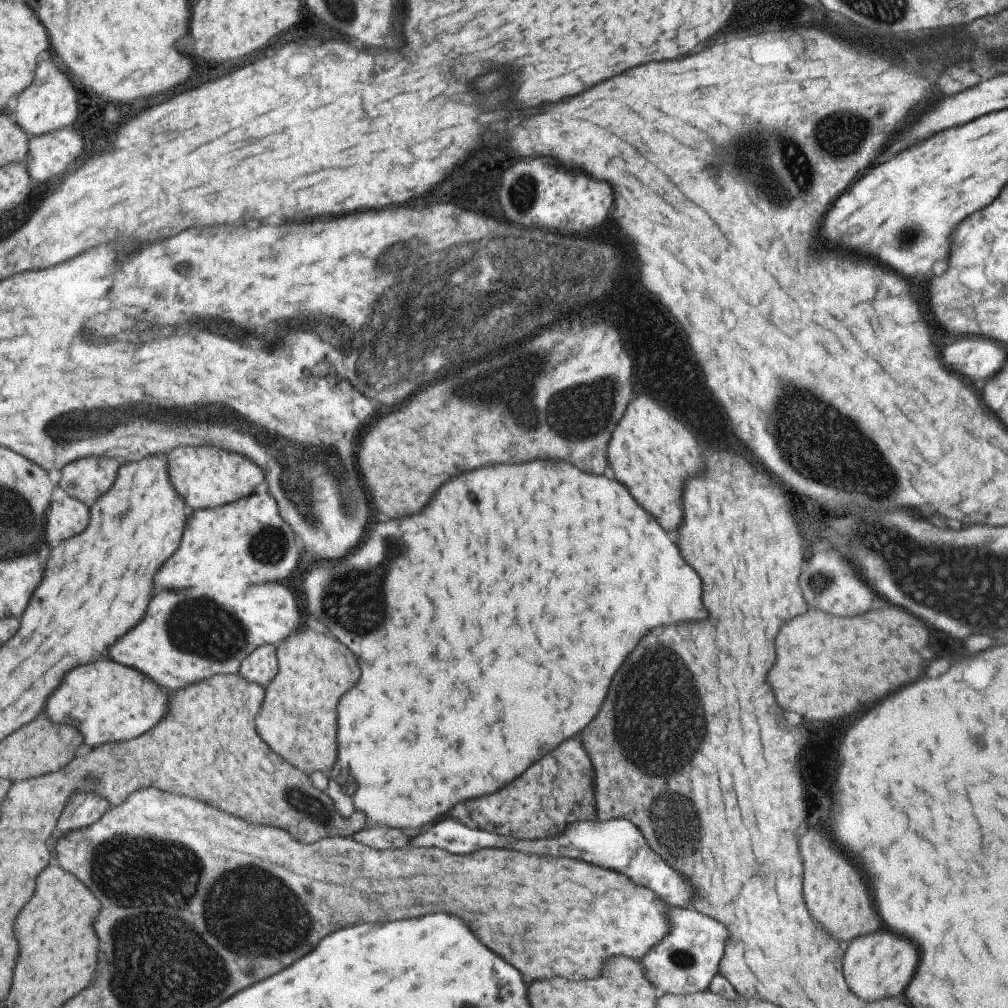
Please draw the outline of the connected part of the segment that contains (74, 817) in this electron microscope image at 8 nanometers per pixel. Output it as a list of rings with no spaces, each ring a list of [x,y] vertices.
[[[77,794],[67,812],[63,814],[63,818],[59,820],[59,830],[55,830],[55,840],[63,838],[63,836],[71,836],[77,830],[87,830],[89,826],[95,826],[97,822],[101,822],[105,818],[105,814],[109,812],[109,802],[105,802],[103,796],[99,794]]]

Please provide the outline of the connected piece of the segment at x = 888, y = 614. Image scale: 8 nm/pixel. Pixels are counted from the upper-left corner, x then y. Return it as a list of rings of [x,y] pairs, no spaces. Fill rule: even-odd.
[[[885,606],[881,610],[869,610],[865,614],[859,614],[859,616],[851,616],[851,618],[835,618],[835,616],[829,616],[829,614],[823,614],[819,610],[807,610],[803,616],[797,616],[789,622],[785,622],[781,628],[779,628],[779,634],[775,638],[775,664],[773,668],[769,668],[767,676],[765,676],[765,682],[769,684],[771,692],[773,692],[773,698],[775,702],[779,704],[781,710],[787,710],[787,712],[799,712],[799,716],[803,716],[805,720],[833,720],[833,718],[839,718],[839,716],[849,716],[853,714],[859,706],[865,706],[877,698],[881,698],[883,694],[887,694],[887,690],[893,690],[897,684],[905,684],[909,680],[915,680],[919,676],[919,650],[927,644],[927,628],[923,626],[923,622],[919,622],[917,618],[911,618],[911,614],[895,608],[895,606]]]

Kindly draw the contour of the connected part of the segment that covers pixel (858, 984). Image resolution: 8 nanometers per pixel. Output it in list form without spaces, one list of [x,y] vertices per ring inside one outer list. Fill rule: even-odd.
[[[877,930],[875,934],[855,938],[853,942],[849,942],[849,948],[843,956],[843,978],[847,982],[847,988],[859,1000],[865,1002],[875,1002],[881,998],[903,994],[903,988],[907,986],[917,968],[917,952],[911,946],[911,942],[895,938],[885,930]]]

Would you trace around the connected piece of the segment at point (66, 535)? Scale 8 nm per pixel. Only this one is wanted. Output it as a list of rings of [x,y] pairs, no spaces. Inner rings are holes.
[[[57,494],[57,498],[51,506],[49,524],[47,524],[47,538],[53,546],[81,534],[89,526],[89,518],[91,518],[89,508],[77,498],[65,494]]]

